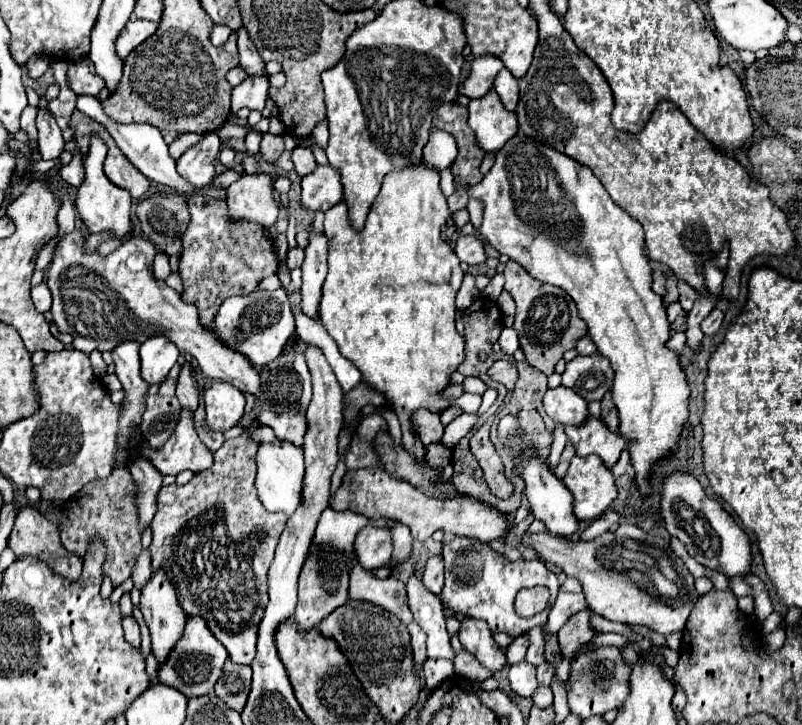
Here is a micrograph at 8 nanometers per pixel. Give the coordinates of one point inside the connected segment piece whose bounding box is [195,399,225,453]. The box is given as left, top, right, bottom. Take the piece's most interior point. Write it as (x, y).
(211, 440)

